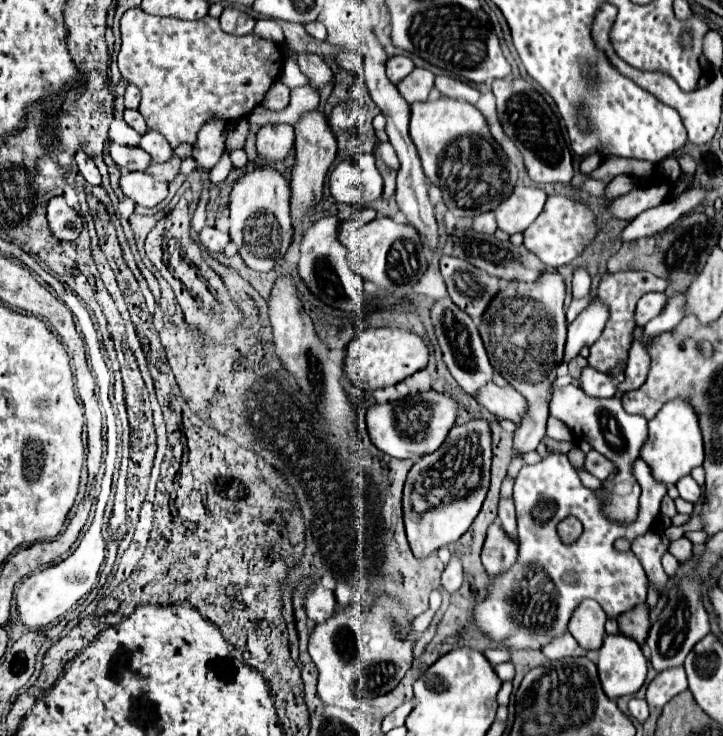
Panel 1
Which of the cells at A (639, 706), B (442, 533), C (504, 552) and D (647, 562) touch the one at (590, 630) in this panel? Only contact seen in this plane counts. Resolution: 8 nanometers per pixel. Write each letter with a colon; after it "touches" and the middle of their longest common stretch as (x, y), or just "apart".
A: apart
B: apart
C: apart
D: apart

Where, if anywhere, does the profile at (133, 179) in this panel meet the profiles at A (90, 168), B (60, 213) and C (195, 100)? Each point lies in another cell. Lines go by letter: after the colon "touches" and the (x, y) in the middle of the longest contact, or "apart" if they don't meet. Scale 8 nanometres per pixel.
A: apart
B: apart
C: apart

